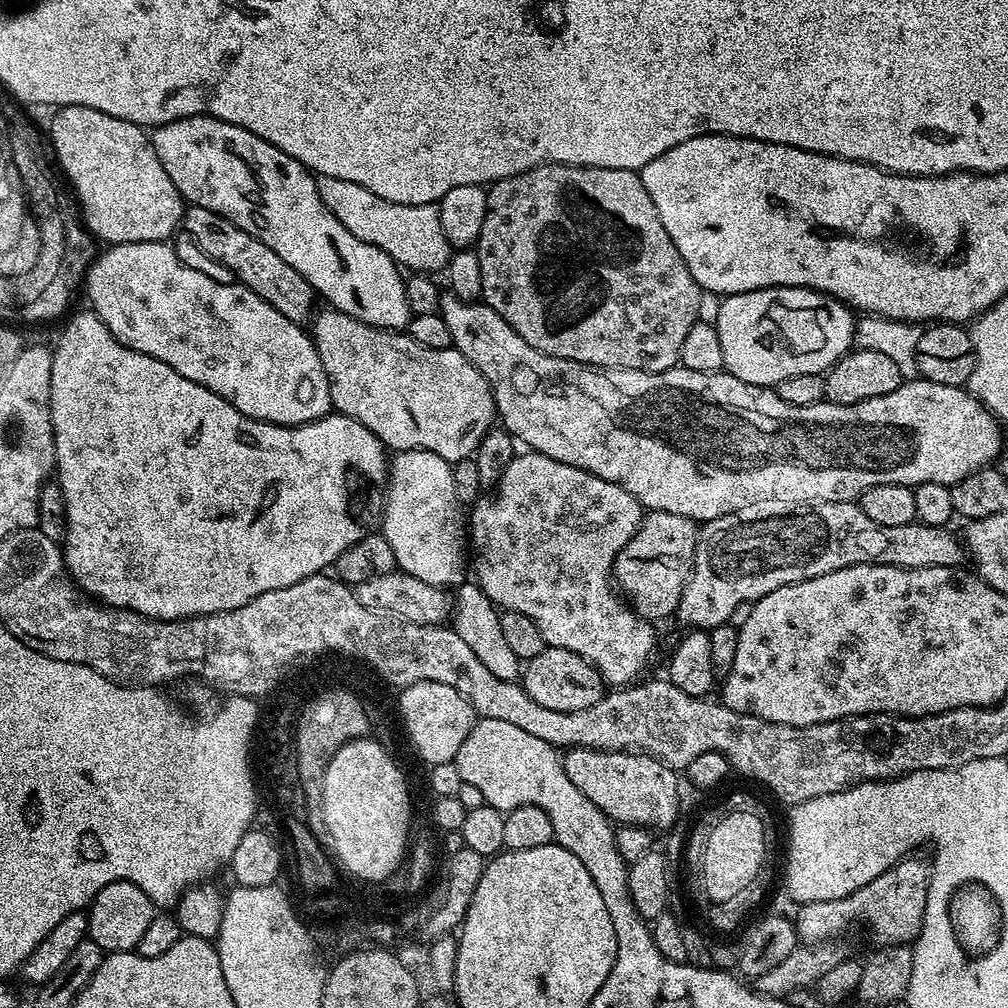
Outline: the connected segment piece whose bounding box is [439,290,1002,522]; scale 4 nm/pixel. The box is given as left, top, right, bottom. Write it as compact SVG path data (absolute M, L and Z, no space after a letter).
M448 290L440 297L440 317L450 329L452 347L469 360L480 371L482 378L492 391L496 403L496 414L499 423L517 441L524 443L525 449L546 454L546 458L554 458L558 462L566 462L570 466L578 466L582 470L592 472L598 478L606 478L610 482L620 484L648 512L665 512L666 514L682 514L697 522L720 520L724 516L732 516L735 512L744 512L755 504L792 504L788 506L811 506L813 504L829 504L843 500L855 501L870 486L886 486L887 484L907 484L915 486L926 482L938 482L949 486L962 478L974 474L980 468L989 467L1002 451L1000 431L1002 425L992 411L982 401L977 400L967 387L946 386L938 382L930 382L923 378L908 378L900 383L898 390L890 390L890 394L882 394L882 398L866 398L866 402L853 404L833 404L821 402L814 406L790 406L790 402L782 402L782 398L771 387L763 388L757 384L747 384L734 378L726 371L714 374L698 374L698 370L690 370L677 366L665 372L643 372L629 368L594 368L590 364L579 364L566 358L557 358L542 350L534 350L526 338L522 338L498 314L483 302L463 300Z

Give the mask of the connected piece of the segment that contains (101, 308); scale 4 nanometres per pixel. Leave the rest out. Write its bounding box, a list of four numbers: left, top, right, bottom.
[86,242,333,424]

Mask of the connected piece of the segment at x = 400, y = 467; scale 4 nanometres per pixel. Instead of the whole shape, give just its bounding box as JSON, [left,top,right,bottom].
[382,448,466,586]

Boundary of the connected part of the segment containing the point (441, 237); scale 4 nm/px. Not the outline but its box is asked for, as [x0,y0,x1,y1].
[316,176,454,274]

